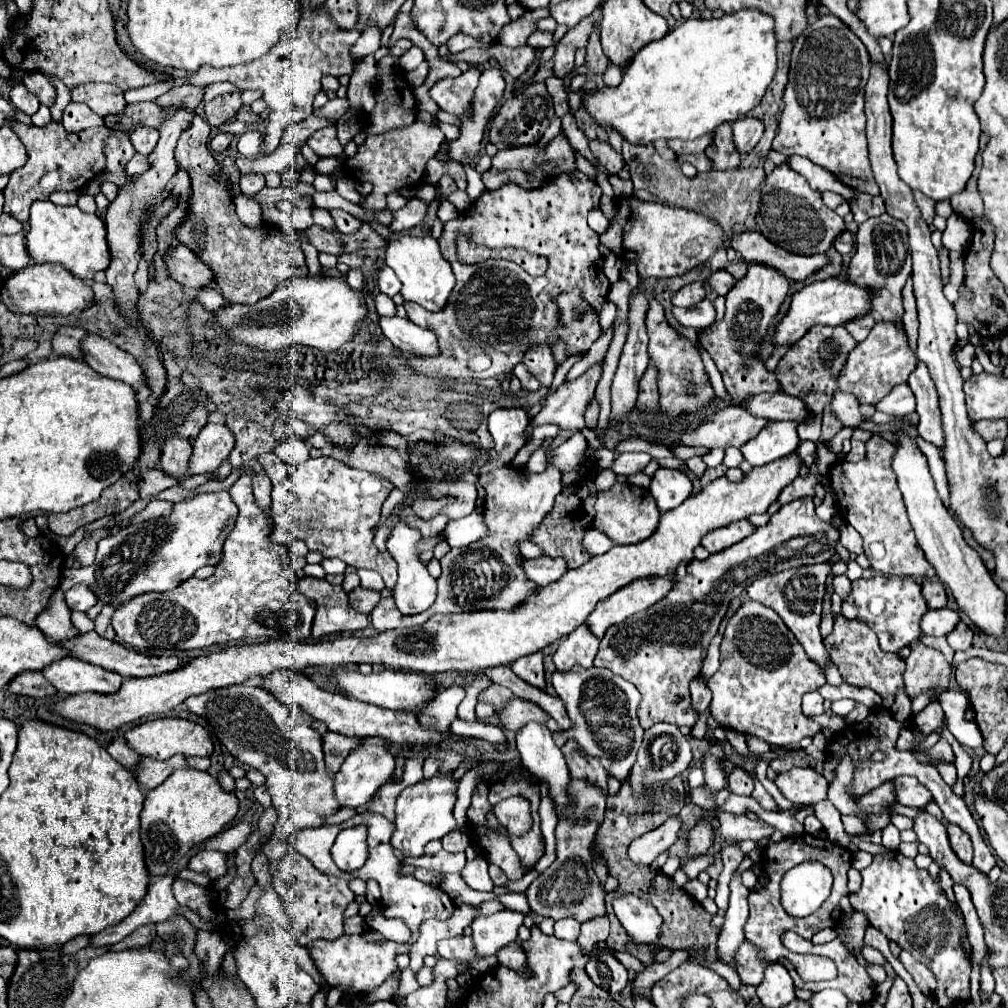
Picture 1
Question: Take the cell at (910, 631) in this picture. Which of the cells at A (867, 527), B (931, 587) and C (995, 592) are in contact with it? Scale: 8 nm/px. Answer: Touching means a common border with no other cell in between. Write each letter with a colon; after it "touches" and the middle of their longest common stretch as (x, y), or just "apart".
A: touches (898, 576)
B: touches (922, 595)
C: apart

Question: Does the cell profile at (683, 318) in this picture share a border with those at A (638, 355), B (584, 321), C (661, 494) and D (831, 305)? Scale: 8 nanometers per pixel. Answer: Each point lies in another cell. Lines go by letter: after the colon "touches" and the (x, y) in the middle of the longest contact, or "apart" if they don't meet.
A: apart
B: apart
C: apart
D: apart

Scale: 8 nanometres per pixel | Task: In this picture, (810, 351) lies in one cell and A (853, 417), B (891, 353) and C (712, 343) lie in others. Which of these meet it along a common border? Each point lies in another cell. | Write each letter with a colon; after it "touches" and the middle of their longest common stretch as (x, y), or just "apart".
A: touches (832, 396)
B: touches (843, 365)
C: touches (777, 380)

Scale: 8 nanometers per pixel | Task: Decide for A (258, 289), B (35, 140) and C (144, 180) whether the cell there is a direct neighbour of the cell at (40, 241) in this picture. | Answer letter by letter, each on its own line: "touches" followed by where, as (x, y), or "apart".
A: apart
B: touches (31, 205)
C: touches (107, 244)

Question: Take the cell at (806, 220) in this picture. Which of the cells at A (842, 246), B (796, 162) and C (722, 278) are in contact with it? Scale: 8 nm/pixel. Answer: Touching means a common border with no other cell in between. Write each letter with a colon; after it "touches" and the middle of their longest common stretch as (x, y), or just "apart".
A: touches (837, 235)
B: touches (804, 178)
C: apart

